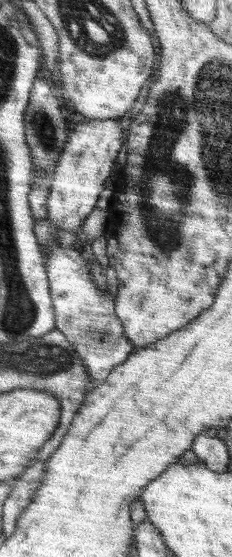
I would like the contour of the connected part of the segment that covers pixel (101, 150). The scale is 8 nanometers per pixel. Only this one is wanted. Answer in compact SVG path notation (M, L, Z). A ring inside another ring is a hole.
M86 120L75 126L57 166L52 170L52 186L48 196L47 218L53 227L78 232L84 220L94 211L96 200L104 190L104 182L115 168L114 160L122 148L124 132L120 120Z

